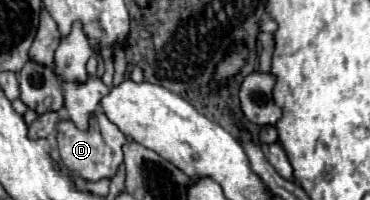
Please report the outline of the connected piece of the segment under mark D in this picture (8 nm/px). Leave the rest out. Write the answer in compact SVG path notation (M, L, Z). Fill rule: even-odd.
M96 110L90 116L88 130L78 130L70 118L64 118L58 122L58 152L60 162L66 170L96 182L102 178L112 178L122 162L122 144L126 144L126 136L118 130L116 124L112 124L102 110Z

